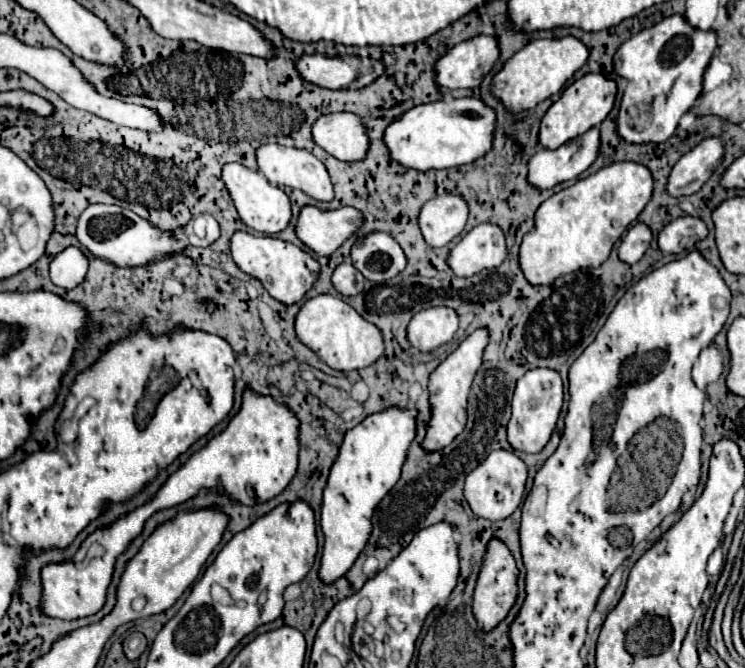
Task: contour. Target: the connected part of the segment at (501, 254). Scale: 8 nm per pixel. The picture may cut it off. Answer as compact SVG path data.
M495 223L473 227L449 253L447 263L455 275L475 275L483 269L499 267L507 259L505 233Z

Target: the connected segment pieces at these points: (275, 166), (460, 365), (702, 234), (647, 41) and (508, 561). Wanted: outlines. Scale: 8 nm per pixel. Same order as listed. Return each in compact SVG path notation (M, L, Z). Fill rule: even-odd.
M269 143L269 145L263 145L263 147L257 151L257 161L259 161L259 171L261 171L271 183L287 185L287 187L293 187L293 189L301 189L301 191L305 191L307 195L311 195L313 199L323 201L323 203L329 203L329 201L333 201L333 197L335 197L333 183L331 183L331 177L329 177L329 173L327 173L327 167L325 167L317 157L313 157L309 151Z
M479 327L475 329L465 341L459 343L459 347L433 371L429 377L429 391L431 391L431 405L433 405L433 417L429 421L429 431L423 441L423 447L429 451L435 451L439 447L449 445L467 423L467 399L473 385L473 379L483 365L483 353L489 343L489 329Z
M681 215L669 221L659 233L659 249L663 253L681 253L685 249L691 249L697 241L705 239L707 233L709 229L703 219Z
M683 15L665 17L661 23L627 39L613 59L617 75L629 81L617 117L619 135L629 143L661 143L669 139L679 119L701 97L703 75L717 47L715 31L697 29Z
M491 541L487 547L487 555L483 559L483 567L481 567L481 573L477 579L475 593L473 593L473 615L485 633L495 629L509 615L511 607L515 605L517 595L519 595L517 577L519 577L519 569L517 569L515 559L511 557L509 549L505 545L501 545L501 541Z

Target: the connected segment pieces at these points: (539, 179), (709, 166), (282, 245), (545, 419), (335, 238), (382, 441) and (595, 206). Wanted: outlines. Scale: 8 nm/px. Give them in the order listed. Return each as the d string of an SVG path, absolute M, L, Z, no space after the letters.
M593 127L587 133L567 141L557 149L541 147L529 163L529 183L539 189L551 189L563 181L577 179L601 153L601 135Z
M707 137L689 153L685 153L673 167L669 177L669 193L673 197L693 195L713 175L723 161L725 143L719 137Z
M239 231L231 239L231 255L245 273L259 279L267 293L283 305L299 303L313 289L321 273L321 265L317 259L313 259L307 251L277 237L255 237L247 231Z
M537 367L527 371L517 381L513 395L513 413L507 427L507 439L513 445L513 449L525 453L539 453L547 445L563 409L563 395L563 381L555 369Z
M303 207L295 233L317 255L331 255L361 229L363 221L363 213L355 207L341 207L335 211Z
M393 405L385 411L365 417L359 425L355 425L345 433L339 455L331 467L323 490L320 525L325 535L325 545L319 567L319 579L323 583L329 585L339 577L343 577L361 555L373 531L371 517L379 505L373 501L373 477L377 479L375 487L381 489L379 493L381 501L385 493L389 493L393 485L399 481L409 445L415 439L415 435L417 435L417 409L399 405Z
M633 161L611 163L599 169L597 173L579 179L575 185L551 195L547 201L541 203L539 211L535 213L535 229L527 233L521 241L519 259L527 281L535 285L549 285L551 279L557 279L559 275L567 275L583 267L599 267L609 257L615 241L623 235L623 231L639 217L639 213L651 201L651 195L653 195L651 171L645 165Z

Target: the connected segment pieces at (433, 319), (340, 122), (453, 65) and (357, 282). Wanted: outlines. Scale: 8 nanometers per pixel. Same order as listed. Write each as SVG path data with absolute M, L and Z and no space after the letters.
M437 305L413 315L407 327L407 337L415 349L433 351L435 347L453 339L457 325L457 313L451 307Z
M349 111L319 117L313 125L313 139L327 153L349 163L365 161L371 145L363 119Z
M477 35L473 39L467 39L459 45L455 45L443 59L439 59L439 63L435 63L437 69L437 83L449 89L459 89L459 87L467 87L473 89L481 83L481 79L495 67L495 63L499 61L499 41L493 35Z
M345 261L341 263L333 277L331 277L335 289L341 293L341 295L357 295L363 291L363 285L365 285L365 277L363 273L351 263L351 261Z

